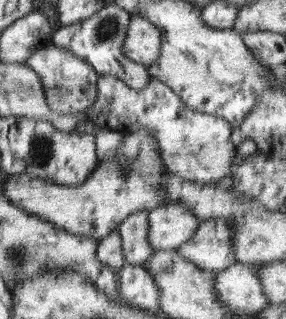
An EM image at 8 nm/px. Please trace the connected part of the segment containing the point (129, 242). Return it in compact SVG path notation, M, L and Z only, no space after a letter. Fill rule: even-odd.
M148 212L131 214L119 224L118 230L126 264L142 266L155 253L149 243Z

